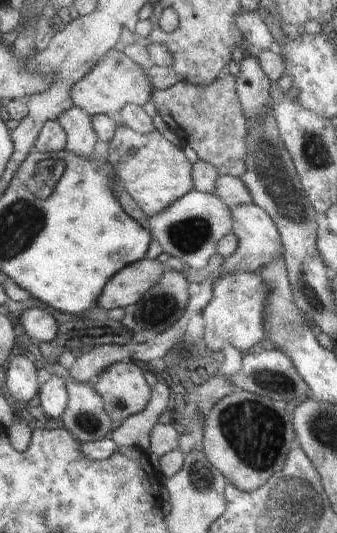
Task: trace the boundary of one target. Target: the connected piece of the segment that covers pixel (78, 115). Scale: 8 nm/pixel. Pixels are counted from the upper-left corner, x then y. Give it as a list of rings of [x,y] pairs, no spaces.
[[[73,105],[61,112],[56,120],[67,133],[67,148],[64,150],[78,157],[93,158],[98,138],[90,114],[85,109]]]

